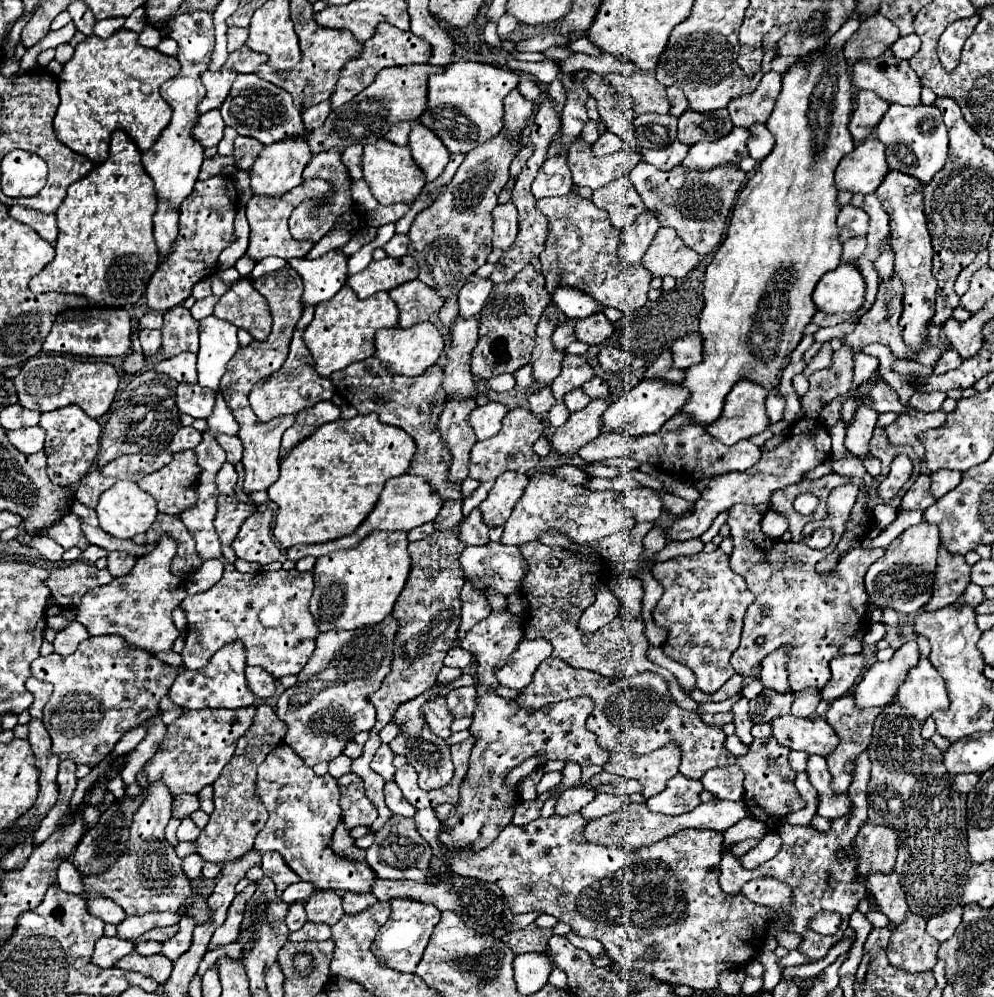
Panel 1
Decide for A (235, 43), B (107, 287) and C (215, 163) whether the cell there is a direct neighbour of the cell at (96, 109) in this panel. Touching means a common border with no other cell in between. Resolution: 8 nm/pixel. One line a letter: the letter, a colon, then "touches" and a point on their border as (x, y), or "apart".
A: apart
B: touches (109, 144)
C: apart

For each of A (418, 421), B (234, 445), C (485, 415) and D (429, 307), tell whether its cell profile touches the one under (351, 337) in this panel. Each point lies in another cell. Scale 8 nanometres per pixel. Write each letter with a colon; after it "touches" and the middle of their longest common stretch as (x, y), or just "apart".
A: touches (350, 364)
B: apart
C: apart
D: touches (396, 306)

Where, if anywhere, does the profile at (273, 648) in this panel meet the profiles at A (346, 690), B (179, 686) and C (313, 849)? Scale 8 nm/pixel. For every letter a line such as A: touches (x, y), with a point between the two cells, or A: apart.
A: touches (310, 656)
B: touches (217, 652)
C: apart

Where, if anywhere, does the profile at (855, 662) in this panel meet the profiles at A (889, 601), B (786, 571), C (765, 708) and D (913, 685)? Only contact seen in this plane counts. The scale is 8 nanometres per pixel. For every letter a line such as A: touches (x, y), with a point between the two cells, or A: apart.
A: apart
B: touches (830, 668)
C: apart
D: apart

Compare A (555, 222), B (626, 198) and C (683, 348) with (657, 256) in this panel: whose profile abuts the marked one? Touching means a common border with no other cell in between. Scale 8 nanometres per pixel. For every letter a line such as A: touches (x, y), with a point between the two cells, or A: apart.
A: touches (644, 266)
B: apart
C: apart

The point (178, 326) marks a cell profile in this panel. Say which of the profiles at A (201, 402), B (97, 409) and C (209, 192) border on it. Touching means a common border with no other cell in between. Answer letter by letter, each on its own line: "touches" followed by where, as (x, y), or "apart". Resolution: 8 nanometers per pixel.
A: apart
B: apart
C: touches (173, 307)

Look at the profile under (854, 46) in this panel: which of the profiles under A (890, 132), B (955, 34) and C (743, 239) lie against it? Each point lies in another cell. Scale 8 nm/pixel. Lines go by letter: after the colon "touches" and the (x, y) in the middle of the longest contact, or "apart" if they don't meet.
A: apart
B: apart
C: touches (845, 59)

